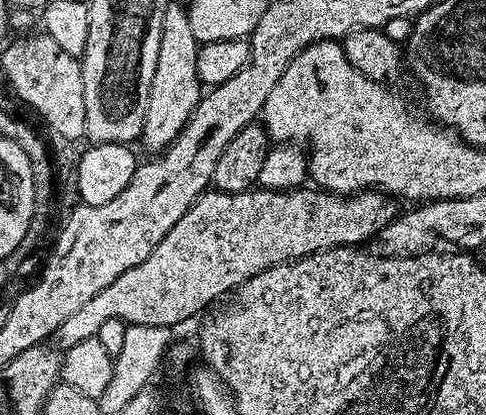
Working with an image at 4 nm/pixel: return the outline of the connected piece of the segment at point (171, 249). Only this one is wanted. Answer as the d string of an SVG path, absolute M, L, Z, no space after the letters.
M302 186L292 192L267 192L250 190L231 194L206 190L189 207L187 214L167 230L163 242L151 250L151 254L139 266L131 266L111 286L103 286L95 298L90 298L75 314L69 315L58 326L55 333L56 347L67 350L87 338L96 336L103 322L119 318L127 324L139 326L163 326L172 329L173 324L181 324L201 312L212 300L220 301L226 294L232 293L241 283L255 274L267 270L276 264L287 264L316 252L326 252L328 248L352 248L364 245L364 240L380 237L385 229L399 214L398 201L394 197L376 190L338 194L318 190L313 186Z

